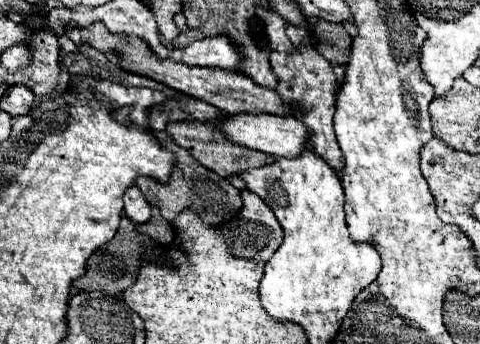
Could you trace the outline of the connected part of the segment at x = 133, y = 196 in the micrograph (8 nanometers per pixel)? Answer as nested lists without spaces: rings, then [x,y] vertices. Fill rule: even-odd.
[[[129,187],[125,191],[125,215],[133,223],[147,223],[151,219],[151,207],[139,187]]]

